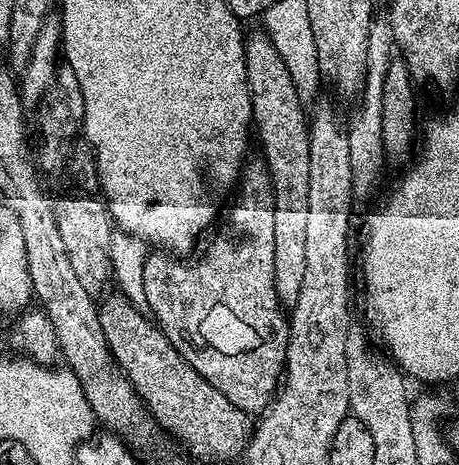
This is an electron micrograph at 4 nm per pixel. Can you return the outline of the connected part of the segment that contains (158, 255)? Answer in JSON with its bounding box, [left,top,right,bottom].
[144,161,289,415]

